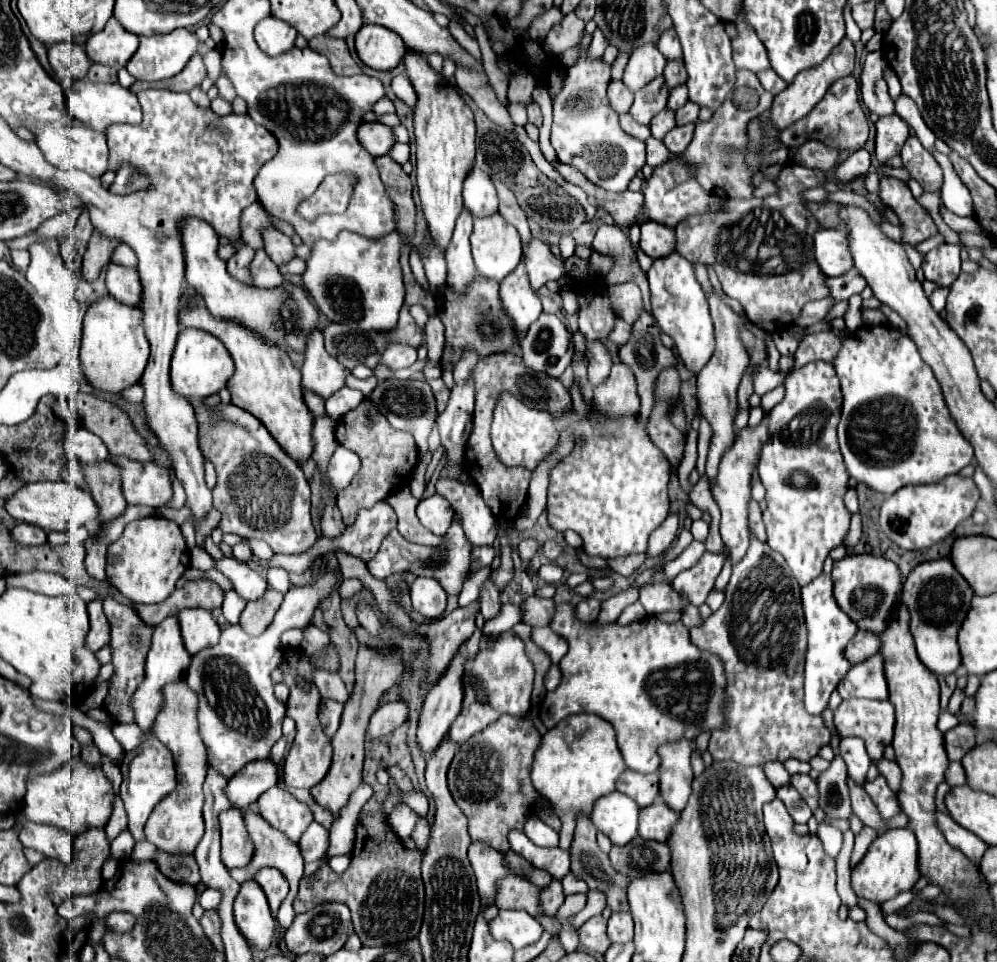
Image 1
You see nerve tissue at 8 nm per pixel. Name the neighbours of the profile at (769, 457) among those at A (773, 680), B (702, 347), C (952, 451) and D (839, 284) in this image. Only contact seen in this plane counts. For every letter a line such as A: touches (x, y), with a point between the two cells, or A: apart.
A: touches (784, 561)
B: apart
C: touches (839, 419)
D: apart

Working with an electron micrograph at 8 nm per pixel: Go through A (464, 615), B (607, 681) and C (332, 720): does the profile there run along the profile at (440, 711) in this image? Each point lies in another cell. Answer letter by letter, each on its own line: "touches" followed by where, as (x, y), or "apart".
A: touches (452, 657)
B: apart
C: apart

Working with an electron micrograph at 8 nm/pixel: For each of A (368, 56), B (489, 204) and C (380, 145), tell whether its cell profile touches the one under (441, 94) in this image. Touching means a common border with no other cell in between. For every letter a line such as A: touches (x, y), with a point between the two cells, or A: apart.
A: touches (403, 55)
B: touches (463, 185)
C: apart

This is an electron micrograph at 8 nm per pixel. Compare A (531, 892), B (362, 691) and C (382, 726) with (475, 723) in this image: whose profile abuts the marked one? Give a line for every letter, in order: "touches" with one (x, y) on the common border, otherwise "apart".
A: apart
B: apart
C: apart

